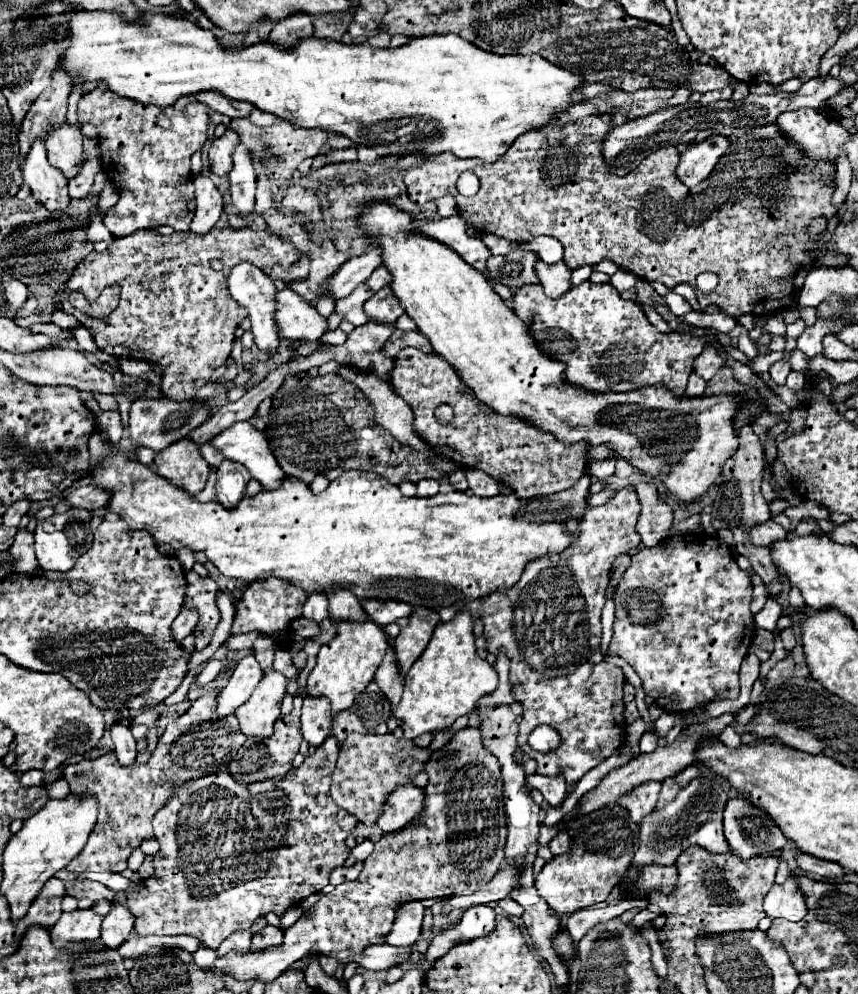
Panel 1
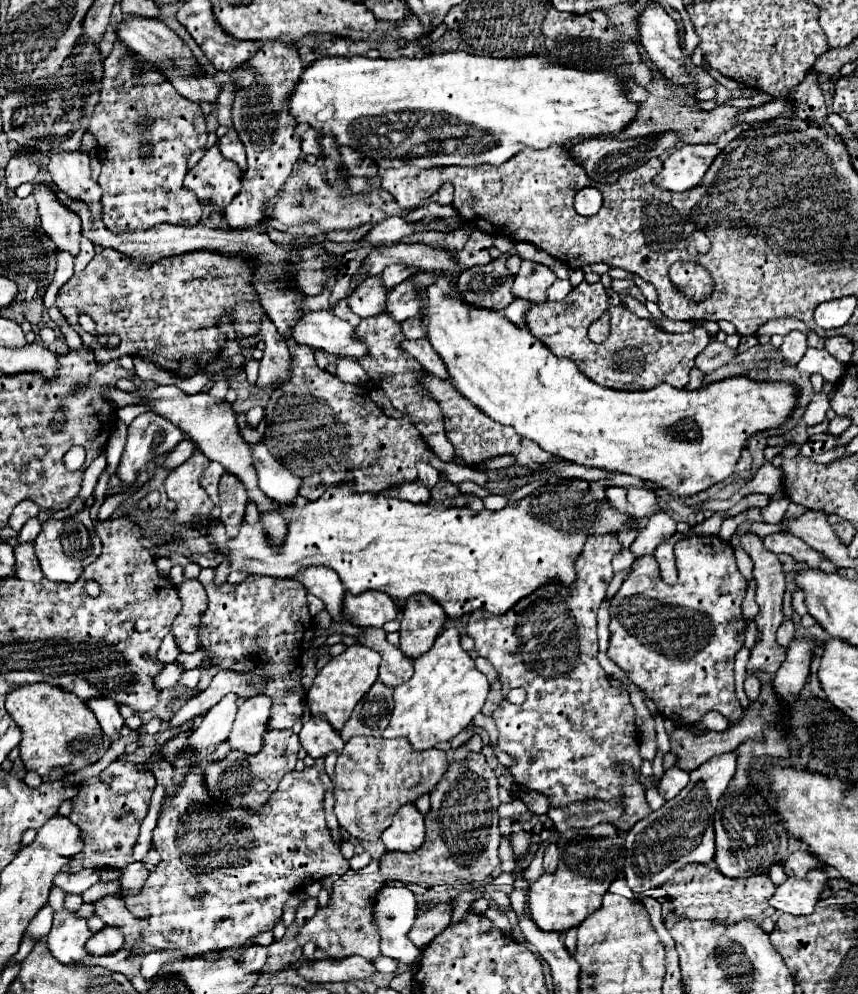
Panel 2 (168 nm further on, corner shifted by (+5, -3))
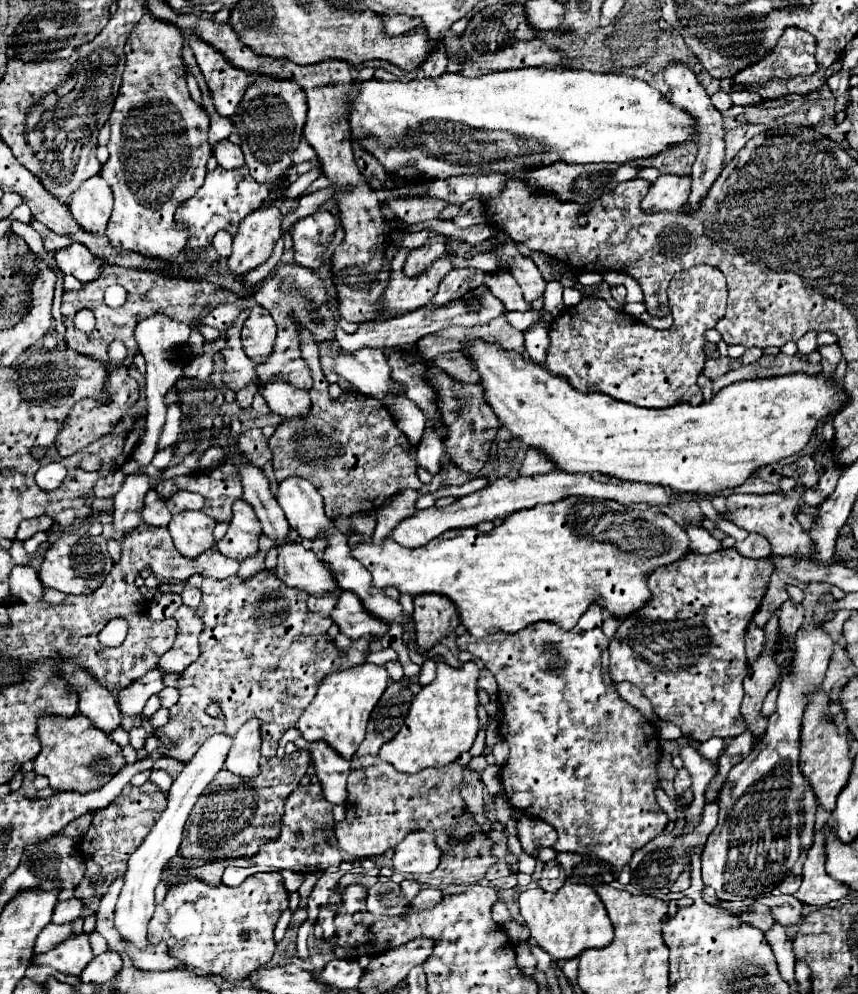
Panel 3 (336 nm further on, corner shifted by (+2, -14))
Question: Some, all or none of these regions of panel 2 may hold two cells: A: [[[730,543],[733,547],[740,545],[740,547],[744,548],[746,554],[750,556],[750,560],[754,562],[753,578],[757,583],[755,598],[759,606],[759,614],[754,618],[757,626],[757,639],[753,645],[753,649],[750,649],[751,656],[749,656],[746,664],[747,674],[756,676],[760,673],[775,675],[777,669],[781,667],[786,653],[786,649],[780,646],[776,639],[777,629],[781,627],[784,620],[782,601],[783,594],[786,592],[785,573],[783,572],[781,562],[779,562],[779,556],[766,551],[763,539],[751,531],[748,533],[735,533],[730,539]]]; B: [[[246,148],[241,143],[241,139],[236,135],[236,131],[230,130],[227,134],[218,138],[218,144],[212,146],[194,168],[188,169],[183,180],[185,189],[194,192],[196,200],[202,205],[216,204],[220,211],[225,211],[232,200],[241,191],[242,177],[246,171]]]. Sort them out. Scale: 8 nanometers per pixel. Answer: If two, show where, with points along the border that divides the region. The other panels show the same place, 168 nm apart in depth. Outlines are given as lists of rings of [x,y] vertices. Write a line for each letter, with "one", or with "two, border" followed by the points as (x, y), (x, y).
A: one
B: two, border (218, 144), (220, 152), (228, 159), (231, 159), (244, 172)

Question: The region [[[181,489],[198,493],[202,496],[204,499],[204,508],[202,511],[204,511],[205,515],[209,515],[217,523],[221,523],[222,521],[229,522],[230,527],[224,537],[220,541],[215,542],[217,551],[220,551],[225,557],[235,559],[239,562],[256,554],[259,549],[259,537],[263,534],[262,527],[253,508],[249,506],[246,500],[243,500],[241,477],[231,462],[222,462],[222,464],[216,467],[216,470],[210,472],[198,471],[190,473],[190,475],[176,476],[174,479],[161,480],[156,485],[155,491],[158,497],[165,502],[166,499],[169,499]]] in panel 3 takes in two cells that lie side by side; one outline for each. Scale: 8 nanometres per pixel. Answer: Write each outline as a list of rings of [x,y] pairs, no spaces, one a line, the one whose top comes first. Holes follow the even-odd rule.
[[[229,461],[222,462],[222,464],[216,467],[216,470],[210,472],[198,471],[190,473],[190,475],[176,476],[174,479],[161,480],[160,483],[156,485],[155,491],[158,497],[165,502],[166,499],[169,499],[174,493],[181,489],[201,495],[204,499],[204,508],[202,511],[204,511],[205,515],[209,515],[209,517],[215,519],[217,523],[231,521],[233,503],[243,498],[240,474]]]
[[[243,498],[233,503],[231,511],[230,527],[215,544],[222,555],[240,562],[256,554],[263,532],[253,508]]]

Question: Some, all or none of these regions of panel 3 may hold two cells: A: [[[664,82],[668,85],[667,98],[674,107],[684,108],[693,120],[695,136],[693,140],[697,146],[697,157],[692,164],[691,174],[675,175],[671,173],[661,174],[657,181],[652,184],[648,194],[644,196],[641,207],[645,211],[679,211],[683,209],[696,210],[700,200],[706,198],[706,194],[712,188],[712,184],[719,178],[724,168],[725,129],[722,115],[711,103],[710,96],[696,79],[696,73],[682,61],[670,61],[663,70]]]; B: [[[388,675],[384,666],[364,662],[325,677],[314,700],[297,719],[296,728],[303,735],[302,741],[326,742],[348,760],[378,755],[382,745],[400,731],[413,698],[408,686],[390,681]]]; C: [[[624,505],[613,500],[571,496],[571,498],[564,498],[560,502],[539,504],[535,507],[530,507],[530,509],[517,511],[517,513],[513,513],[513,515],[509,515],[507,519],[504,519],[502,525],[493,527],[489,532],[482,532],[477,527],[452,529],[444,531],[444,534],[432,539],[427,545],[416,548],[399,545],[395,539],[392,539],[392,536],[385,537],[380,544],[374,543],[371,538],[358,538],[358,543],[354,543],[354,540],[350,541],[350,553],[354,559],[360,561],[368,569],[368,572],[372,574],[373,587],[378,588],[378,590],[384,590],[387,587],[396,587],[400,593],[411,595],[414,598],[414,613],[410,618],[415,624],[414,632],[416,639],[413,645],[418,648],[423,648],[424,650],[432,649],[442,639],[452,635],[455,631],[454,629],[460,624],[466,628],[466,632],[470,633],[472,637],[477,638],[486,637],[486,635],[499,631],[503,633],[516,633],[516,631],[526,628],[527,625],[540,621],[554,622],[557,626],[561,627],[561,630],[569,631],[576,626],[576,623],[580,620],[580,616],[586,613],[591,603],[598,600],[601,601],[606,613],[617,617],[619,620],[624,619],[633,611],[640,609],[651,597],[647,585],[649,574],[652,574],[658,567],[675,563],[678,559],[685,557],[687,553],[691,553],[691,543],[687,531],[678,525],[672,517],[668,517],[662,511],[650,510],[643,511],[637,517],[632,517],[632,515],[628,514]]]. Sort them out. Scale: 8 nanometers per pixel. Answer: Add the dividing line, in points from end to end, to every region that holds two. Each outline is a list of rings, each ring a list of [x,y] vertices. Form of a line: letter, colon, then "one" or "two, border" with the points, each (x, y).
A: two, border (691, 174), (690, 191), (684, 206), (685, 208)
B: two, border (390, 681), (374, 705), (373, 713), (366, 721), (364, 736), (354, 751), (354, 758)
C: two, border (414, 598), (418, 594), (442, 594), (455, 606), (455, 611), (461, 623)

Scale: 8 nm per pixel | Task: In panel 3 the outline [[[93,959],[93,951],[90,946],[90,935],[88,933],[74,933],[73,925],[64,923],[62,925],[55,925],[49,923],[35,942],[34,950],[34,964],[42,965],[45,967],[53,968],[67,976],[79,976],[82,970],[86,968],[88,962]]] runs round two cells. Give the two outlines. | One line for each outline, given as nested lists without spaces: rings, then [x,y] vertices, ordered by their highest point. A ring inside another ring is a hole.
[[[49,923],[48,926],[39,933],[38,938],[36,939],[34,955],[45,953],[56,947],[58,943],[67,939],[73,932],[74,928],[70,923],[64,923],[62,925]]]
[[[74,933],[69,935],[56,947],[34,955],[34,964],[53,968],[67,976],[79,976],[86,968],[88,962],[93,959],[93,951],[90,946],[88,933]]]

